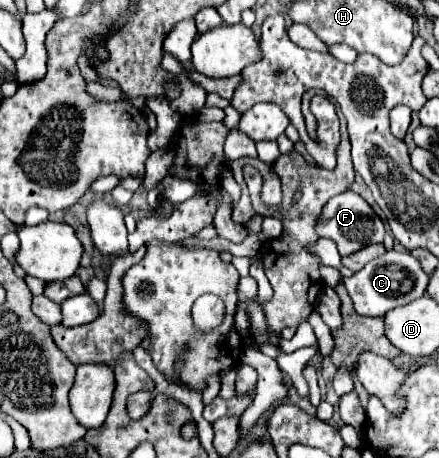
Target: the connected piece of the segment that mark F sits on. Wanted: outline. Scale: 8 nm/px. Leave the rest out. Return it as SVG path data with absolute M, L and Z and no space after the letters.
M346 190L338 196L334 196L322 210L320 218L318 218L318 224L316 224L316 232L320 234L320 237L330 238L336 242L338 246L338 252L340 256L348 256L368 244L374 244L374 242L382 242L384 240L384 234L386 234L386 228L384 228L384 222L380 220L380 216L372 210L372 206L356 192L352 190Z

